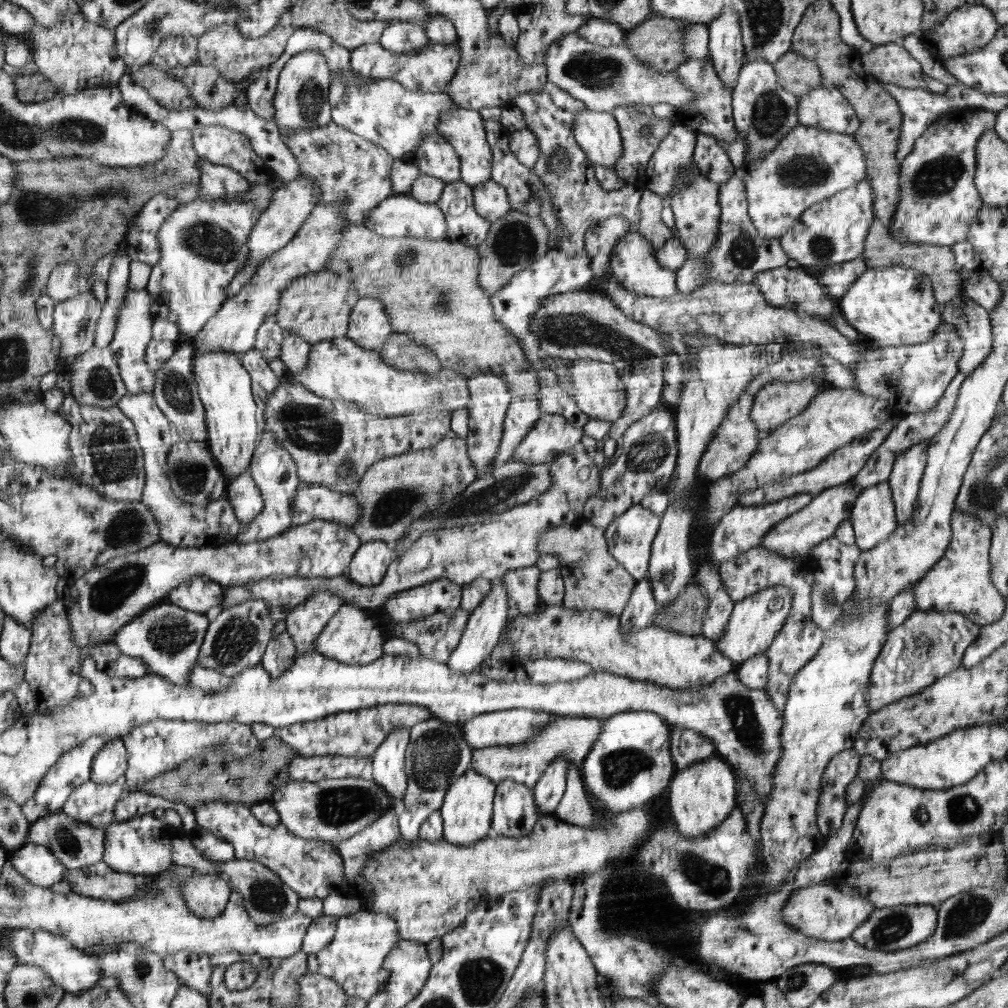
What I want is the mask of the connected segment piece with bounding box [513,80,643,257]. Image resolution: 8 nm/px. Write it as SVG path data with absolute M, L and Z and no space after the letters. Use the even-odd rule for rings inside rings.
M547 80L539 91L526 91L513 103L522 109L526 129L530 129L538 139L539 159L532 170L545 184L545 190L550 191L557 219L563 230L558 250L565 252L569 257L584 253L584 235L600 219L614 215L624 216L633 225L641 220L643 191L634 184L625 184L622 188L611 191L602 189L594 177L594 168L588 167L589 159L586 152L579 147L573 135L573 120L582 109L586 109L583 102L577 101L569 92Z

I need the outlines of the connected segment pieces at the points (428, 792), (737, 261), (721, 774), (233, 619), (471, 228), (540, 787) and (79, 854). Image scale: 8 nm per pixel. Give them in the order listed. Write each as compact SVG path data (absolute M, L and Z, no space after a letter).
M432 718L410 729L411 738L406 754L408 784L403 798L405 810L398 817L398 827L400 837L406 843L413 844L418 841L419 828L428 816L442 806L448 787L470 768L474 749L467 743L461 726L450 721Z
M738 174L732 175L726 182L719 185L719 229L715 244L707 259L687 259L678 272L679 292L688 294L706 286L708 282L752 283L760 273L783 267L789 256L783 251L779 239L767 238L760 235L747 211L747 190L744 181Z
M715 753L707 760L680 769L672 779L667 799L677 832L686 839L700 839L735 810L738 806L737 797L737 778L733 768Z
M247 600L242 604L223 608L210 623L203 647L200 648L198 665L227 677L234 677L247 668L255 667L262 662L264 650L267 650L266 646L271 642L272 628L274 619L269 614L265 600Z
M461 180L446 183L437 204L447 219L448 240L477 247L487 239L492 222L477 212L472 186Z
M564 755L557 756L533 786L535 806L540 816L551 816L561 801L570 765L571 762Z
M62 810L31 823L28 842L46 846L67 870L77 870L84 868L84 866L92 867L98 862L102 863L102 856L105 852L104 846L106 845L102 830L73 819L64 814Z

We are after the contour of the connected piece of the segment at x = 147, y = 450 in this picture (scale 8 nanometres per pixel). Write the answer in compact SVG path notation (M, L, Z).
M128 393L117 406L134 421L135 428L138 430L140 448L146 456L146 487L141 502L148 505L148 509L152 510L152 515L156 517L155 522L159 524L160 540L180 548L223 546L235 540L242 524L238 521L232 505L225 497L206 505L206 507L194 507L182 502L173 493L167 475L167 458L175 434L171 423L156 405L154 394L138 393L138 395L134 395Z

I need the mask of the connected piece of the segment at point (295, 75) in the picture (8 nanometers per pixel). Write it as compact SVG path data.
M305 50L292 56L280 71L277 89L273 96L275 115L273 122L279 128L280 138L287 142L295 130L313 130L332 123L329 100L329 66L319 50Z

